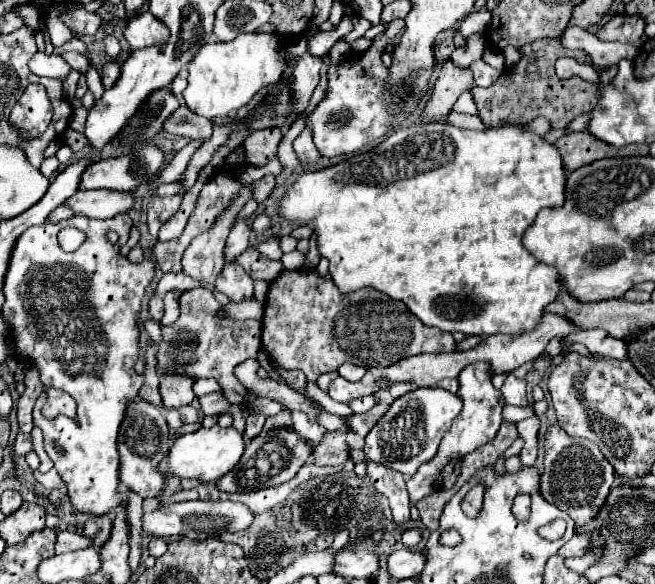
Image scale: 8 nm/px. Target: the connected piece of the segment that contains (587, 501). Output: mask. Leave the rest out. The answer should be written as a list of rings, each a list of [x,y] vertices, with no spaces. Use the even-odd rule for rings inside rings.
[[[551,427],[545,437],[545,471],[541,475],[541,495],[565,511],[581,529],[589,523],[599,507],[605,503],[605,497],[613,485],[615,469],[611,463],[601,455],[599,447],[591,441],[577,439],[567,435],[561,427]]]

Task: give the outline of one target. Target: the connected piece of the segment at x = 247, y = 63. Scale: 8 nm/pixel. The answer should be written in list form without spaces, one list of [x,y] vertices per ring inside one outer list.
[[[243,33],[229,43],[203,45],[189,63],[189,85],[183,91],[187,107],[209,121],[235,115],[263,87],[279,81],[285,67],[281,49],[283,41],[275,33]]]

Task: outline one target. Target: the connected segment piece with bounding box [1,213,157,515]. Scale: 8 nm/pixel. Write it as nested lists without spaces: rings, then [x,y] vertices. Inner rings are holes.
[[[117,215],[107,221],[89,219],[89,217],[71,217],[59,223],[47,223],[39,227],[27,229],[11,255],[9,271],[5,277],[5,303],[3,303],[3,317],[9,325],[9,339],[13,341],[11,351],[13,357],[39,371],[39,379],[43,387],[55,387],[69,393],[77,403],[75,417],[55,417],[45,419],[41,417],[41,407],[45,403],[47,393],[43,391],[37,397],[33,409],[33,421],[43,431],[43,445],[47,455],[51,457],[57,473],[67,483],[69,499],[75,509],[91,513],[91,515],[105,515],[111,513],[121,499],[117,495],[119,485],[119,453],[117,453],[117,433],[121,421],[125,419],[125,409],[129,401],[137,397],[139,389],[143,387],[143,375],[135,373],[133,365],[139,361],[141,349],[141,309],[145,301],[145,293],[155,279],[155,269],[151,257],[143,257],[141,263],[131,263],[125,255],[113,253],[113,243],[109,243],[109,231],[119,235],[119,245],[125,245],[129,239],[129,229],[133,227],[131,217]],[[63,227],[75,227],[85,233],[85,241],[71,253],[63,251],[59,245],[59,231]],[[53,443],[59,443],[67,455],[59,457],[53,455]]]

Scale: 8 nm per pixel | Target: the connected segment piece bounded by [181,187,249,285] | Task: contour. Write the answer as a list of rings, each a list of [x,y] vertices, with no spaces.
[[[247,187],[241,189],[235,203],[217,219],[217,223],[211,227],[211,231],[195,237],[195,241],[185,249],[183,259],[181,259],[185,275],[193,277],[199,283],[215,285],[217,273],[221,273],[221,265],[225,265],[225,261],[223,261],[225,239],[231,231],[235,215],[245,205],[245,201],[249,201]]]

